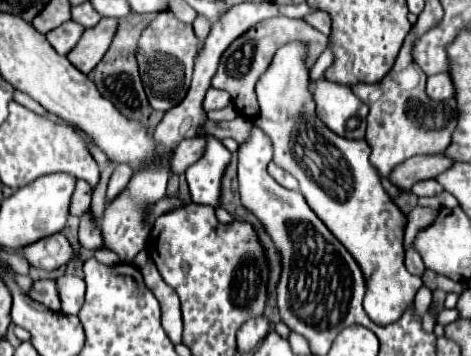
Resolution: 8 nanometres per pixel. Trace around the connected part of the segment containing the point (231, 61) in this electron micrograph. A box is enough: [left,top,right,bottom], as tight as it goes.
[212,17,328,119]

